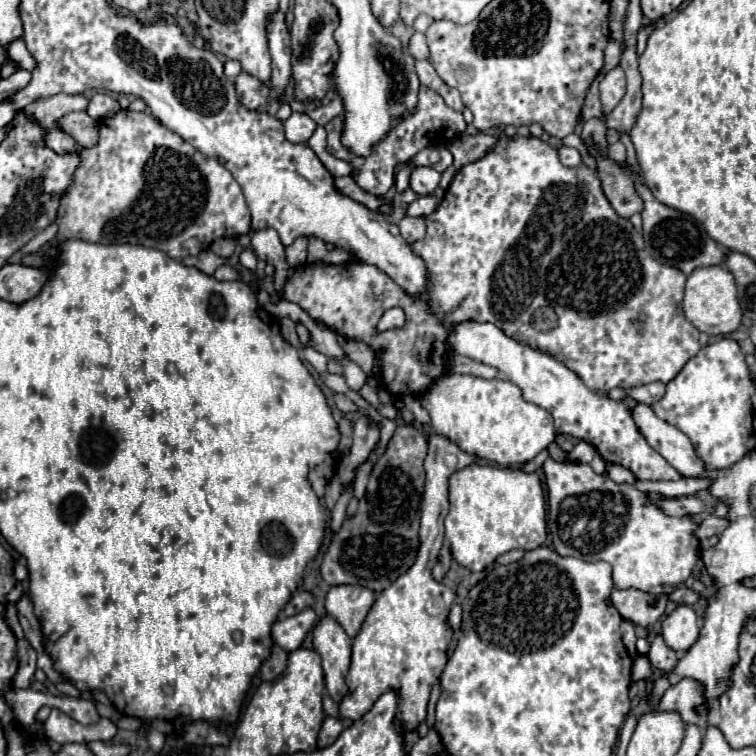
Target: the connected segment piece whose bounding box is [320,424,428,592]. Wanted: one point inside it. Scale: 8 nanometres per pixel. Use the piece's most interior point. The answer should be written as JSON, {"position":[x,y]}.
{"position":[372,549]}

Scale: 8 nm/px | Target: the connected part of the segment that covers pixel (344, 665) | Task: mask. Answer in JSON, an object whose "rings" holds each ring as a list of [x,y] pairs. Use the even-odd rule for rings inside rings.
{"rings":[[[324,614],[312,628],[312,644],[322,658],[326,690],[334,702],[340,702],[348,692],[344,676],[350,666],[352,638],[332,616]]]}

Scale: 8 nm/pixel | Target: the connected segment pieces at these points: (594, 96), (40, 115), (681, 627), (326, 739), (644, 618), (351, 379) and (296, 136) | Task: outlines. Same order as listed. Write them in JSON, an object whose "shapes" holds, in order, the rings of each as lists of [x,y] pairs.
{"shapes":[[[[596,78],[594,84],[592,84],[590,90],[588,90],[588,96],[586,96],[586,102],[584,102],[584,108],[582,108],[582,118],[584,118],[584,120],[588,120],[588,118],[604,118],[604,116],[608,116],[608,114],[602,110],[602,104],[600,104],[598,82],[600,82],[600,78]]],[[[56,94],[52,98],[40,98],[26,106],[26,114],[30,118],[36,118],[44,128],[52,128],[56,120],[70,112],[86,110],[90,100],[82,94]]],[[[678,606],[662,622],[662,638],[668,648],[676,652],[686,652],[698,638],[696,614],[690,606]]],[[[326,716],[322,728],[320,728],[320,734],[318,734],[318,748],[326,748],[330,746],[338,736],[340,732],[344,730],[340,718],[332,718],[332,716]]],[[[612,588],[610,594],[616,610],[622,614],[624,620],[630,620],[638,626],[650,626],[656,620],[662,618],[666,612],[668,596],[666,594],[644,594],[640,590],[628,588],[628,590],[618,590]]],[[[344,368],[344,376],[350,390],[360,390],[368,380],[368,374],[362,368]]],[[[294,112],[286,122],[284,122],[284,132],[290,142],[306,142],[316,130],[316,122],[308,114]]]]}

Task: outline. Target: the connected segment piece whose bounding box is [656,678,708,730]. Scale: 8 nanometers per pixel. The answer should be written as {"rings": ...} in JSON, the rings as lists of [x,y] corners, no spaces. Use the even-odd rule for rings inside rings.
{"rings":[[[692,680],[678,682],[676,686],[670,686],[662,700],[658,702],[656,710],[658,712],[678,712],[682,719],[685,730],[692,725],[705,729],[707,727],[708,716],[706,714],[696,714],[696,706],[700,704],[700,686]]]}

